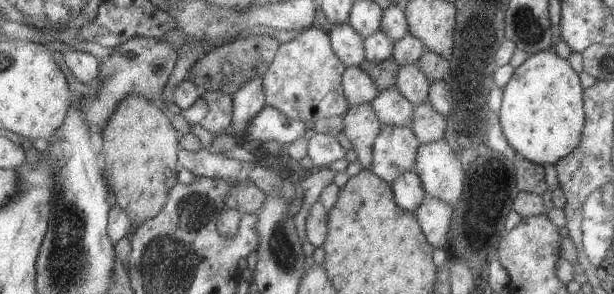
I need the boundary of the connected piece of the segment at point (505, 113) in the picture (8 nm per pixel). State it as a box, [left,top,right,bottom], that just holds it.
[498,49,584,165]

